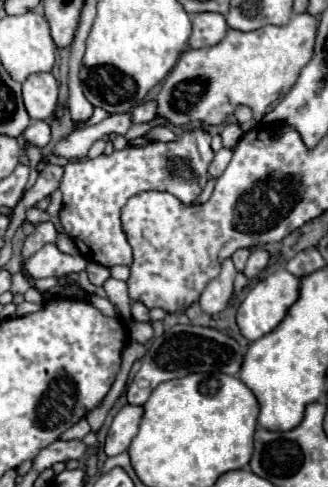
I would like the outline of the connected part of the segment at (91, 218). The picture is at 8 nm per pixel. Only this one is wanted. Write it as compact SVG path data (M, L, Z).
M186 130L176 142L154 142L144 148L126 146L124 150L112 152L110 156L102 154L94 160L68 164L64 166L60 180L60 222L88 262L98 262L106 268L116 264L130 266L132 252L120 226L122 206L130 196L144 190L172 192L186 204L194 202L206 186L206 168L212 156L210 134L206 130Z

